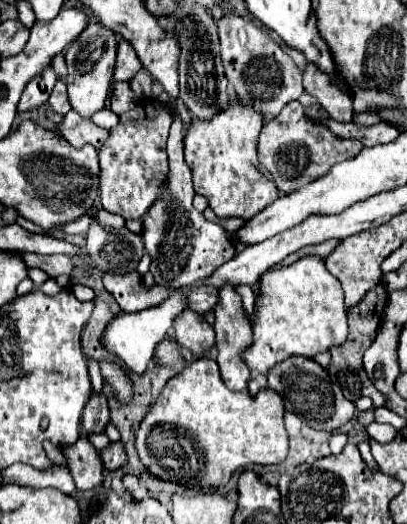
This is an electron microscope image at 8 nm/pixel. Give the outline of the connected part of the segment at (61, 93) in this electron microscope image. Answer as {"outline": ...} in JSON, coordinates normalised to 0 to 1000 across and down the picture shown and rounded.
{"outline":[[[145,151],[145,155],[135,158],[135,166],[130,166],[130,174],[125,174],[125,185],[120,185],[120,197],[125,197],[130,212],[140,212],[140,216],[150,216],[150,219],[160,219],[160,216],[174,208],[160,155]]]}

